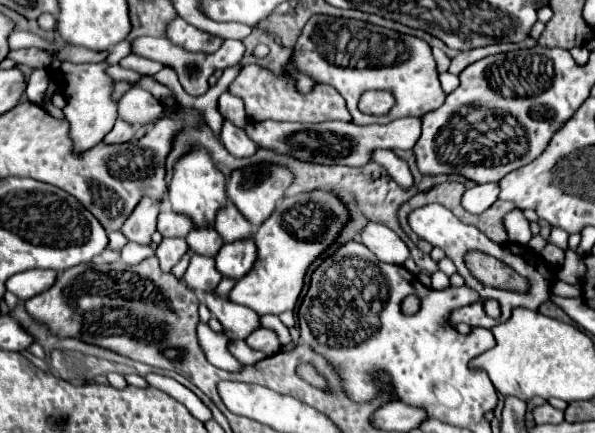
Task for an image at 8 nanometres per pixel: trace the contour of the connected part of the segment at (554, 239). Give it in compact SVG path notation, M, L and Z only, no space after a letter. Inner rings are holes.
M552 226L551 233L549 236L549 242L553 243L560 248L567 250L568 249L568 238L569 234L565 232L564 230Z

